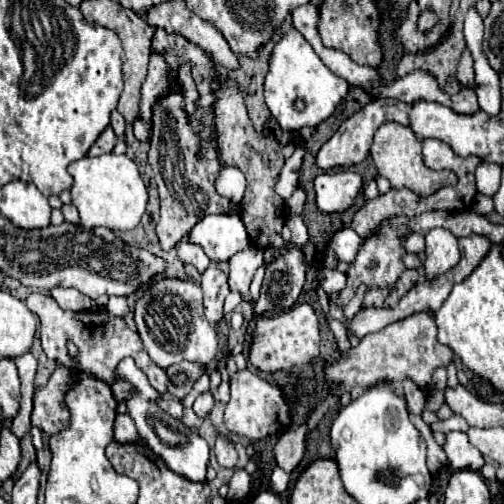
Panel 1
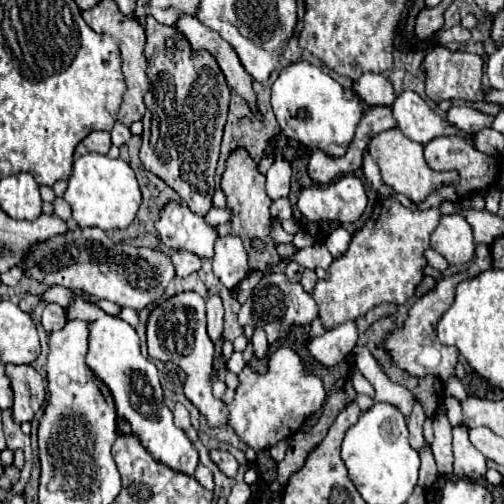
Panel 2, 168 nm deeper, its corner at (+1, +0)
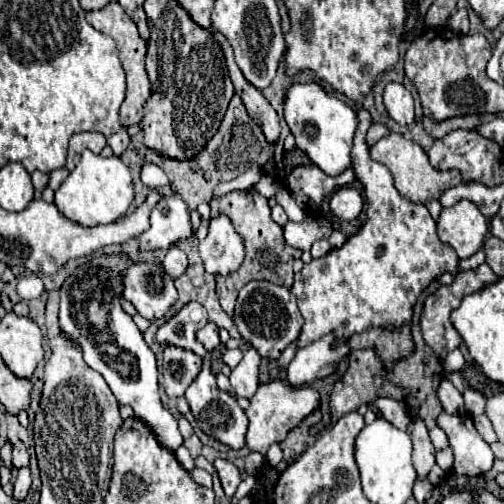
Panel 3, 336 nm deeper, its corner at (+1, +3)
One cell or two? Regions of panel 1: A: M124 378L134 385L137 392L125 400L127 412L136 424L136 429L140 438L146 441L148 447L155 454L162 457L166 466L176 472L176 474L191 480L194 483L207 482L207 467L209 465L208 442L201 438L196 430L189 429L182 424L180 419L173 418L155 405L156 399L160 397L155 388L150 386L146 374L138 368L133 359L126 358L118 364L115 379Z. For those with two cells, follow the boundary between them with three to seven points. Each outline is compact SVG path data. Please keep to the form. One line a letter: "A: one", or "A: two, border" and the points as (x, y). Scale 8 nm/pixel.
A: one

